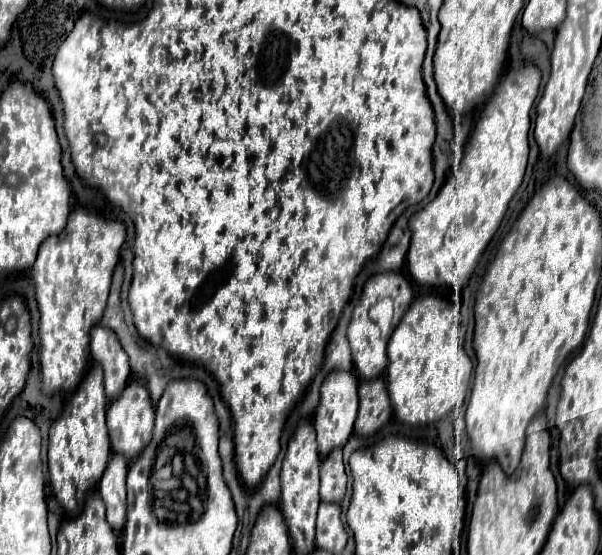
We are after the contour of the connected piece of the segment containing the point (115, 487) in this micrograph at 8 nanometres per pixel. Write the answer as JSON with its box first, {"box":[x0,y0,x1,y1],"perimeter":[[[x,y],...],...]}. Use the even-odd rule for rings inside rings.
{"box":[98,455,128,531],"perimeter":[[[112,455],[98,485],[106,505],[106,519],[114,531],[122,531],[126,523],[126,473],[128,461],[124,461],[122,455]]]}

